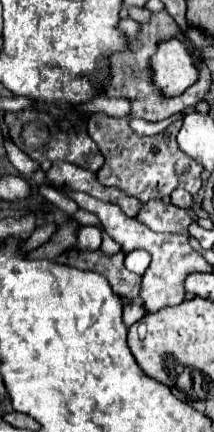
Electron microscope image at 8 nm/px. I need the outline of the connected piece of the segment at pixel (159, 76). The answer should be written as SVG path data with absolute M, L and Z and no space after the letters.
M168 40L158 46L156 54L152 56L152 70L154 84L164 96L182 94L198 80L194 60L186 46L178 44L178 40Z

